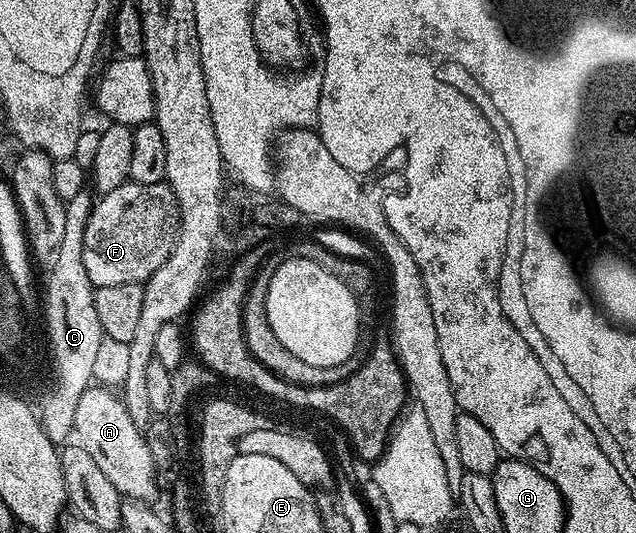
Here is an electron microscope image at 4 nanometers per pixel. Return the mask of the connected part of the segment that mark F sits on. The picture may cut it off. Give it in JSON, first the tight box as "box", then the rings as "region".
{"box":[84,181,178,286],"region":[[[165,181],[156,184],[140,184],[125,182],[120,188],[101,195],[94,203],[94,211],[88,220],[88,228],[84,232],[84,272],[88,272],[88,280],[95,286],[108,284],[145,284],[168,260],[178,238],[178,201]]]}

